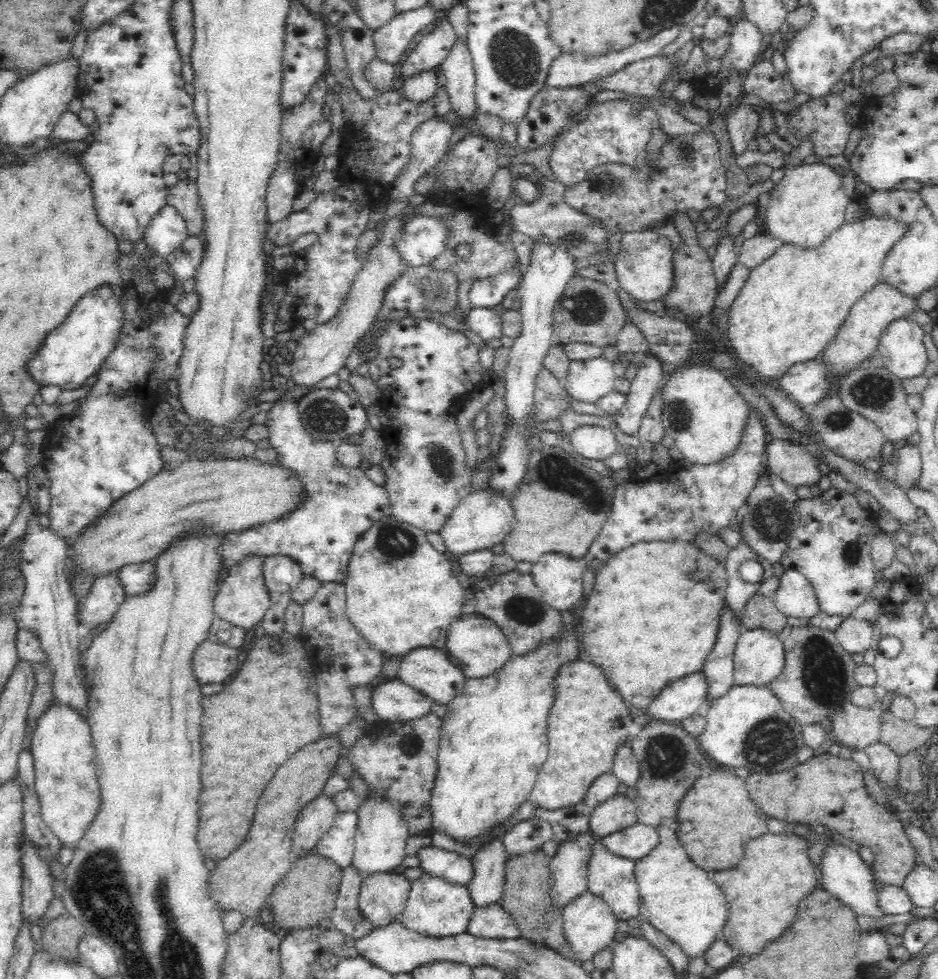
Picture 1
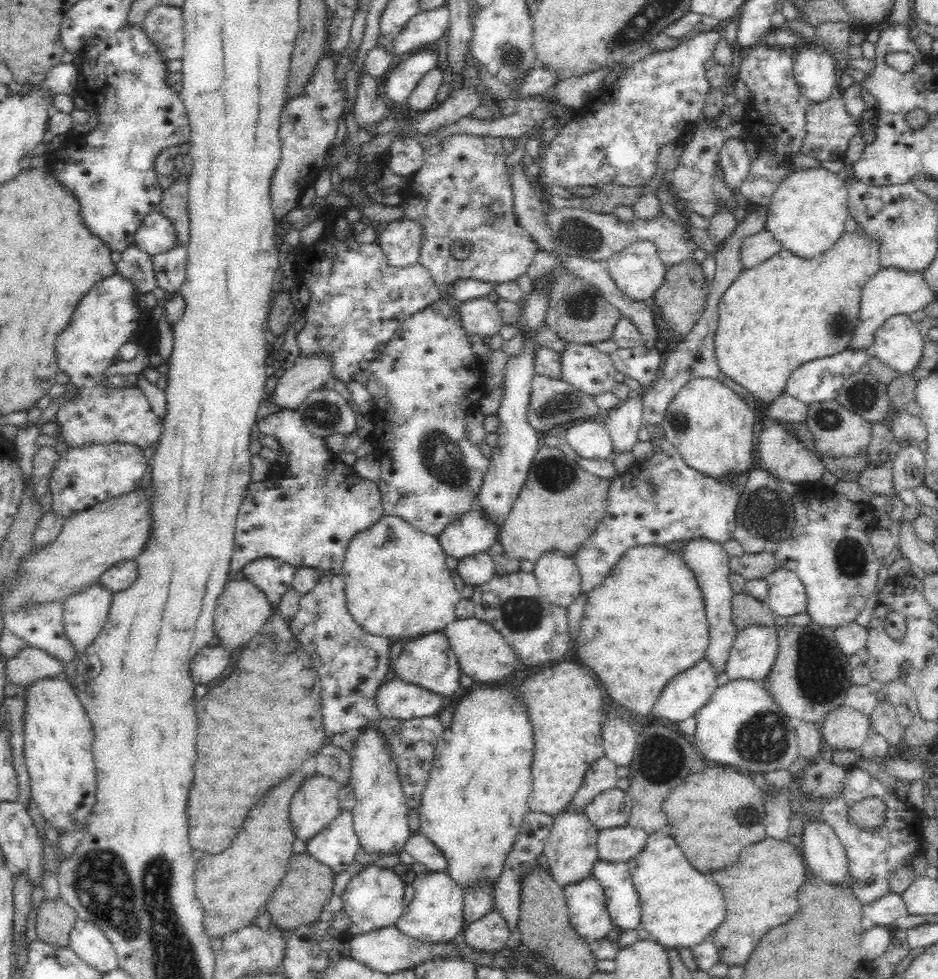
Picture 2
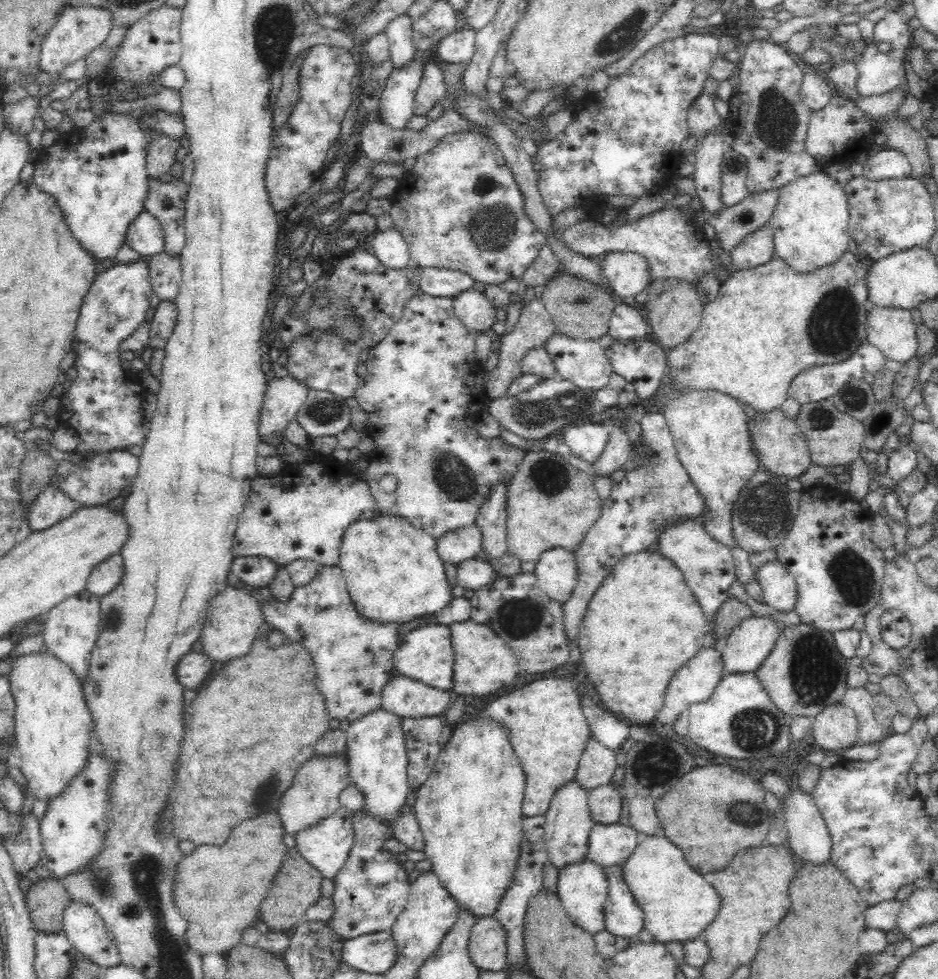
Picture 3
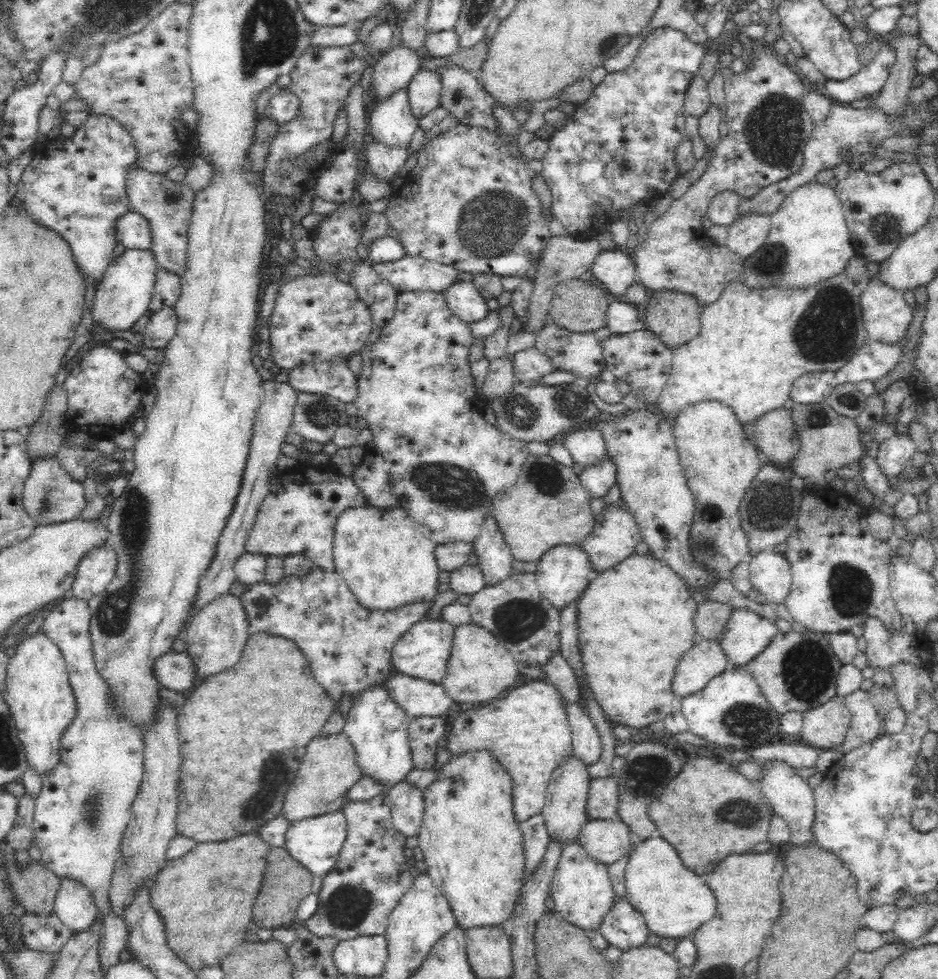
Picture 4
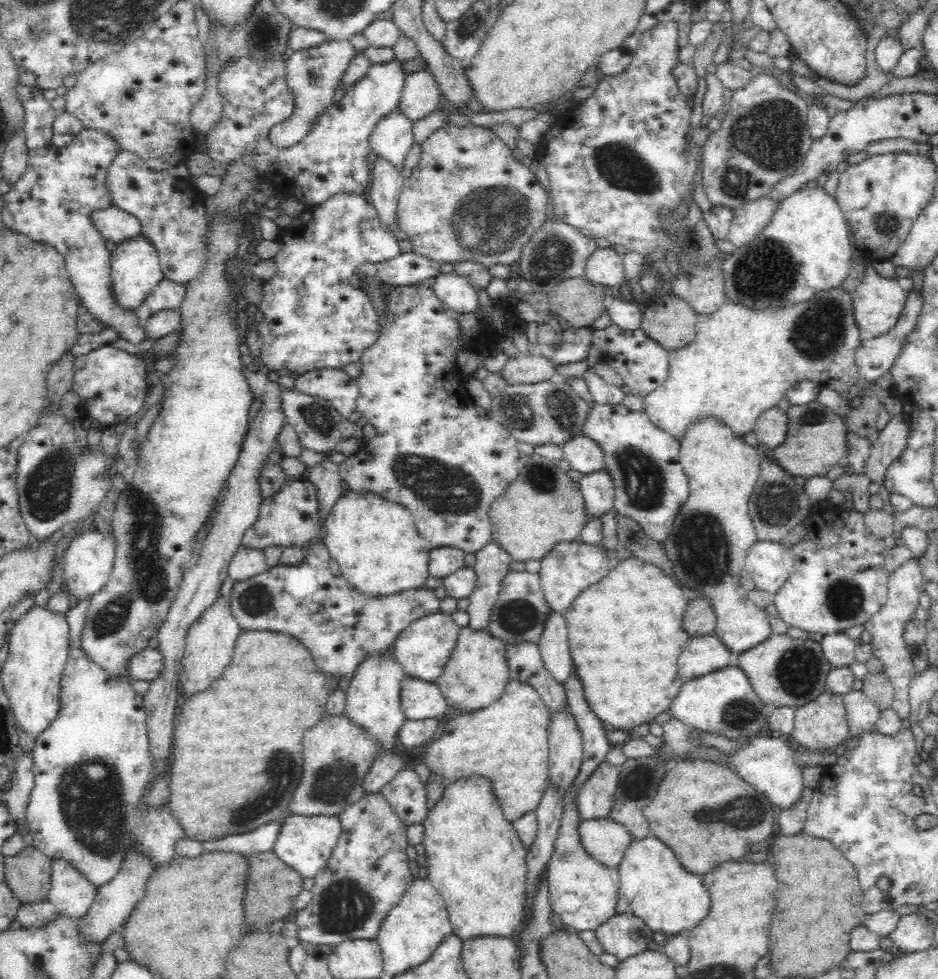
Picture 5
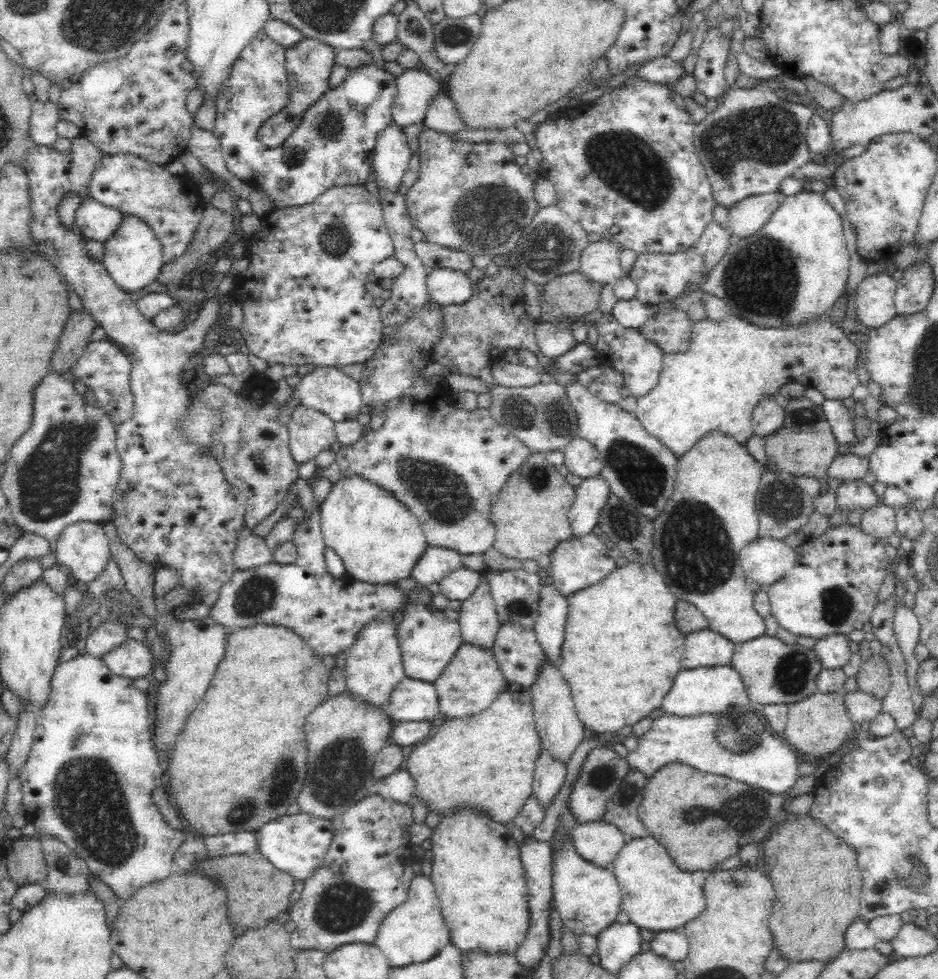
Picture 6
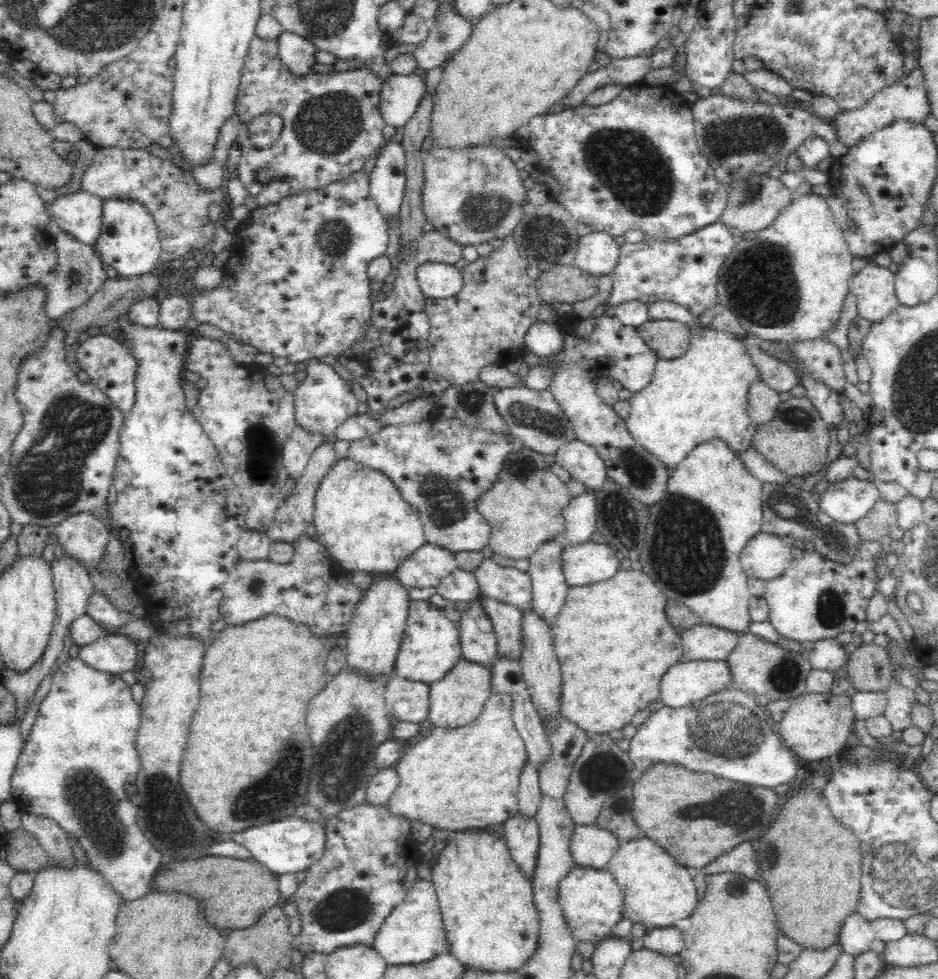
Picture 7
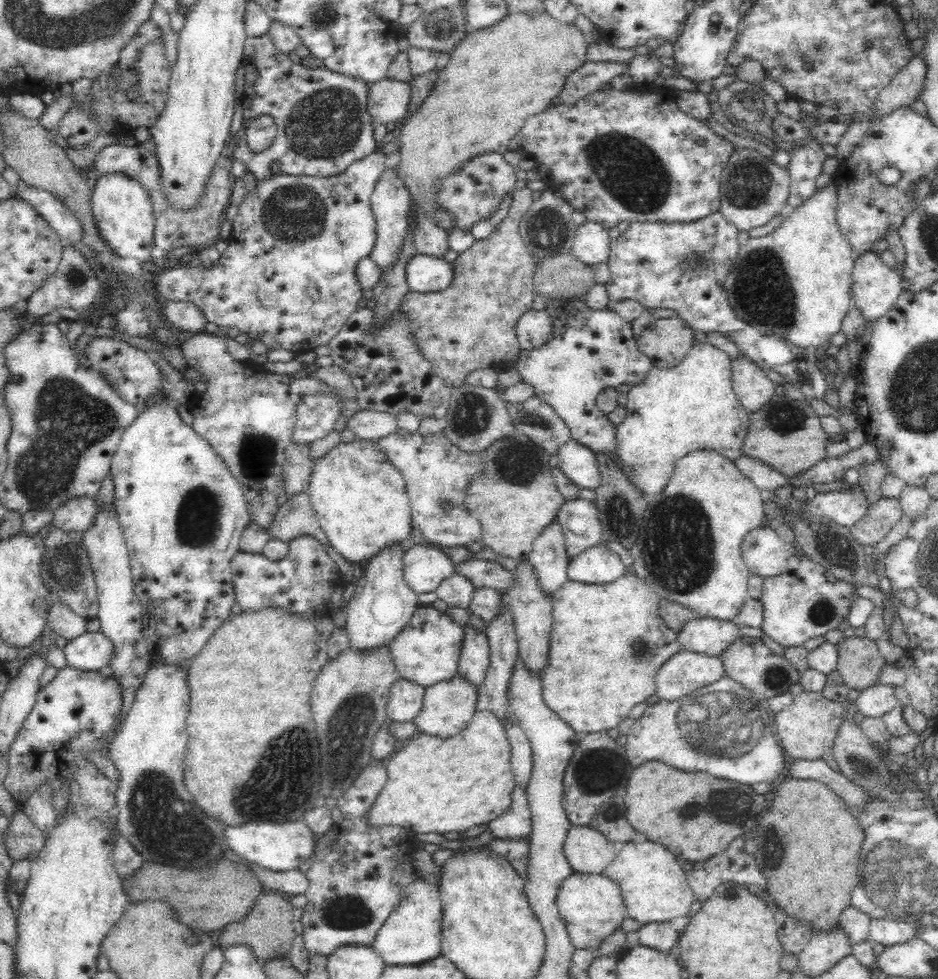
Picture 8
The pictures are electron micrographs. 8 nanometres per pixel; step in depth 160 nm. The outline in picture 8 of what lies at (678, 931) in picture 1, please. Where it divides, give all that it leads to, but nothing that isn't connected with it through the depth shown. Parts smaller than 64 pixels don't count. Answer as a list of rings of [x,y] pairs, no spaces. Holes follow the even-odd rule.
[[[650,840],[644,842],[644,846],[632,841],[619,845],[612,862],[601,874],[619,887],[627,917],[640,924],[686,917],[695,901],[686,879],[687,872],[678,866],[676,856],[670,854],[666,846]]]

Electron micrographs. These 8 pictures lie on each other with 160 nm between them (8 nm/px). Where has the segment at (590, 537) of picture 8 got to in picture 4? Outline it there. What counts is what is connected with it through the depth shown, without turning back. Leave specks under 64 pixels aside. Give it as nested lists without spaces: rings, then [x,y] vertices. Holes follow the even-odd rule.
[[[604,460],[586,468],[579,474],[580,483],[588,489],[590,497],[603,498],[612,486],[616,485],[616,466],[612,460]]]

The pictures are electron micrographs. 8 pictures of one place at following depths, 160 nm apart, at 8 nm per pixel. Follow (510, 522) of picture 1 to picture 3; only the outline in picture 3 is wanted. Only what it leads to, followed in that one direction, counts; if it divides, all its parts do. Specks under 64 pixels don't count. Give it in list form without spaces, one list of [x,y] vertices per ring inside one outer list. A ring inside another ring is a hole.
[[[475,524],[444,534],[442,538],[436,541],[436,550],[442,562],[454,565],[474,558],[482,546],[482,536]]]

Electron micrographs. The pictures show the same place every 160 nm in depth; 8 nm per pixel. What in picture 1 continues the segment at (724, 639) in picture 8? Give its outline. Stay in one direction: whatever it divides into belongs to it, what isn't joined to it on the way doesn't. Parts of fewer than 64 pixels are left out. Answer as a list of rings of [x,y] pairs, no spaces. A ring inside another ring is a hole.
[[[703,671],[669,682],[649,704],[646,714],[654,721],[679,724],[708,704],[708,681]]]

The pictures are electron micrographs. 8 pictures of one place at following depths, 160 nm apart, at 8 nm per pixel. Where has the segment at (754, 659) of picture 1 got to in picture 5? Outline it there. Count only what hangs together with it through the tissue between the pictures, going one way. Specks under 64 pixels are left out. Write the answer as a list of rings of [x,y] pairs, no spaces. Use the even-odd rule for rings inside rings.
[[[714,418],[696,422],[690,430],[679,440],[679,462],[688,477],[688,498],[683,502],[674,516],[675,524],[671,528],[670,536],[662,542],[670,564],[674,566],[674,580],[689,592],[699,594],[706,599],[714,613],[716,626],[714,634],[730,649],[732,654],[742,654],[753,646],[764,642],[771,634],[769,615],[762,608],[758,608],[754,601],[748,598],[749,592],[741,583],[744,571],[744,554],[757,541],[756,528],[749,515],[749,498],[761,472],[761,459],[756,447],[746,445],[743,438],[738,438],[733,431],[722,422]]]

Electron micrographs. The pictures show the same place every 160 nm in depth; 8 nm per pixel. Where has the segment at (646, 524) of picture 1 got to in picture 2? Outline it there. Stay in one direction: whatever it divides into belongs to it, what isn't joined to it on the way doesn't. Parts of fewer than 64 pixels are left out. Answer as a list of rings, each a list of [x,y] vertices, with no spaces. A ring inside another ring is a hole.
[[[651,436],[649,441],[655,451],[653,456],[634,462],[626,473],[617,474],[611,480],[607,492],[609,503],[602,522],[573,554],[581,578],[579,589],[586,596],[593,588],[602,584],[629,548],[648,545],[662,546],[668,542],[684,542],[699,537],[722,544],[732,539],[736,524],[736,506],[740,492],[744,490],[744,483],[748,479],[748,473],[734,476],[730,480],[719,481],[689,468],[677,448],[666,437]]]

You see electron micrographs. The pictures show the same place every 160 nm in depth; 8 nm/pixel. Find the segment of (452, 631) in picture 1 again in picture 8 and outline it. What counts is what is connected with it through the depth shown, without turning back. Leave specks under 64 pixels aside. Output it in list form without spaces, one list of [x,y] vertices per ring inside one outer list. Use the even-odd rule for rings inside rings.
[[[456,675],[444,682],[425,687],[425,694],[418,714],[413,718],[417,734],[428,734],[431,737],[452,738],[461,733],[473,717],[479,691],[474,689],[464,677]]]

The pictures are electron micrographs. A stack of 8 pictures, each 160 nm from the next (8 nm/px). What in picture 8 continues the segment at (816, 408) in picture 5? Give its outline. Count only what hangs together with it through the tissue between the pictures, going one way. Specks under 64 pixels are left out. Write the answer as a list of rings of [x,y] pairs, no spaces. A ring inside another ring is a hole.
[[[774,394],[765,406],[749,414],[748,431],[742,444],[743,455],[748,458],[756,458],[776,470],[779,474],[787,478],[797,476],[815,466],[818,462],[826,459],[826,449],[828,447],[827,434],[822,429],[820,418],[806,402],[798,401],[784,394],[778,396]]]

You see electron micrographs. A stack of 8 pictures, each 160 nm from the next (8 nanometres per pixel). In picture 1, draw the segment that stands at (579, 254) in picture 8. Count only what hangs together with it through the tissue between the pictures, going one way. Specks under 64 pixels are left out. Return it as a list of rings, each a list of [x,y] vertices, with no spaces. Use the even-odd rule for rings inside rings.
[[[646,229],[622,234],[619,243],[619,250],[613,259],[618,286],[639,304],[662,299],[662,296],[670,290],[674,280],[672,258],[675,250],[670,247],[670,240],[666,236]]]

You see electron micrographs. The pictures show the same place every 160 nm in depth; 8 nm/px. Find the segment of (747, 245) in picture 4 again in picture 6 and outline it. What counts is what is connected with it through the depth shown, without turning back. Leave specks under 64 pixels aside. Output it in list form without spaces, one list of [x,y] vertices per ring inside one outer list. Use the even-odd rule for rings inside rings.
[[[778,190],[769,194],[752,195],[728,208],[730,230],[740,237],[747,237],[761,229],[772,213],[784,203],[786,196]]]

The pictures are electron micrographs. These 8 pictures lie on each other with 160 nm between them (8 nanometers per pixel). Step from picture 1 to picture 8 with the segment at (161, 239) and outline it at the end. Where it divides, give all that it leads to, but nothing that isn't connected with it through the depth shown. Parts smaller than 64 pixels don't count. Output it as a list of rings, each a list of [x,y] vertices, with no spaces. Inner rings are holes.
[[[26,185],[22,190],[16,186],[12,191],[12,198],[30,203],[30,207],[42,216],[63,242],[71,240],[78,243],[82,236],[82,223],[78,221],[78,217],[62,206],[62,201],[48,191]]]

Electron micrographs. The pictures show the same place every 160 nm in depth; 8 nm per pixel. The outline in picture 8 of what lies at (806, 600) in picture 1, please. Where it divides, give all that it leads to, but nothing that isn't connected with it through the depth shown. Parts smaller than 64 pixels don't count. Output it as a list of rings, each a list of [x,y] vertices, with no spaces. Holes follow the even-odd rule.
[[[760,526],[745,535],[742,540],[741,555],[751,574],[768,578],[778,576],[778,574],[782,574],[783,570],[786,570],[787,560],[791,554],[788,551],[788,545],[772,528]]]

